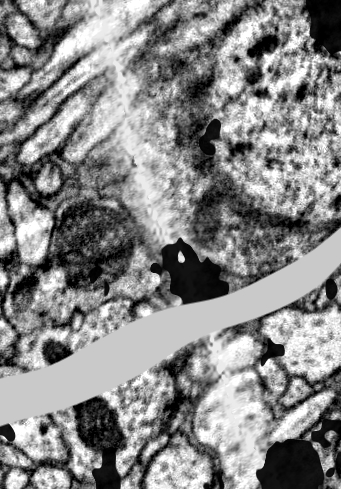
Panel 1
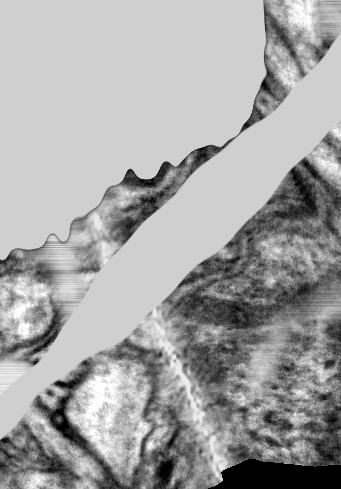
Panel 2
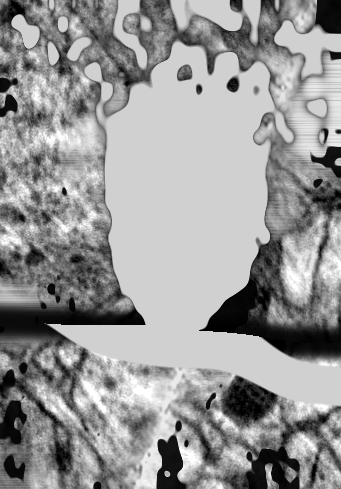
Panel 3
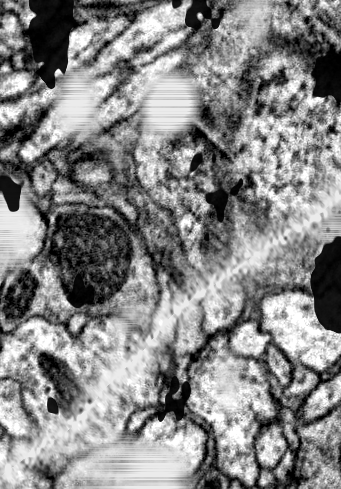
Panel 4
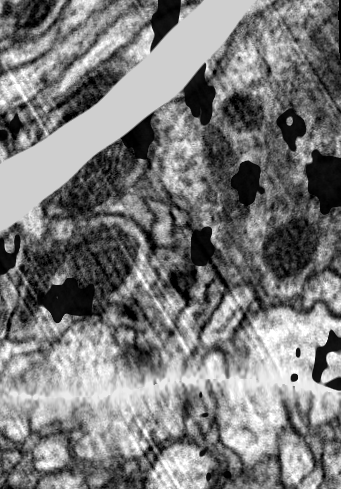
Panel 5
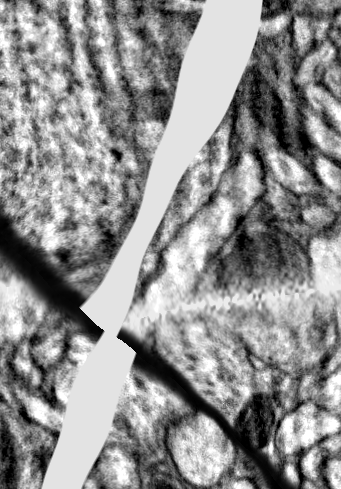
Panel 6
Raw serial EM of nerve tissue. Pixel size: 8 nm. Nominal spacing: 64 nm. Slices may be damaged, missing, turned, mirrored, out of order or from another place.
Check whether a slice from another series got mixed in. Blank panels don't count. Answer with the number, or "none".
none

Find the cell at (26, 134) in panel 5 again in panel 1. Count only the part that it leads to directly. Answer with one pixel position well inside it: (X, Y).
(49, 181)

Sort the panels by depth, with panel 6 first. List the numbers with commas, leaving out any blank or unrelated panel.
6, 3, 1, 4, 2, 5

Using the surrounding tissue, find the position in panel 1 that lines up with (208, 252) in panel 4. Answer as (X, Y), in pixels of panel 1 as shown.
(201, 221)

